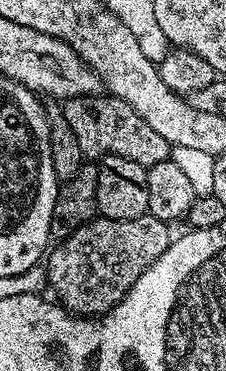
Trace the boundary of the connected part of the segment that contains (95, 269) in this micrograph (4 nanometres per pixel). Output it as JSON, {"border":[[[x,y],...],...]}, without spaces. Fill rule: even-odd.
{"border":[[[150,214],[124,220],[96,215],[95,219],[50,249],[45,260],[50,291],[55,291],[59,295],[56,296],[58,303],[76,316],[104,316],[121,302],[121,298],[125,298],[133,282],[137,282],[137,278],[141,278],[141,274],[145,274],[145,270],[169,250],[173,232],[167,228],[170,228],[168,221]]]}

